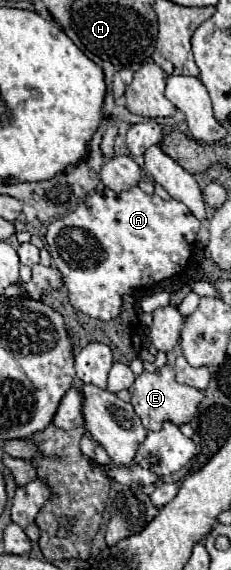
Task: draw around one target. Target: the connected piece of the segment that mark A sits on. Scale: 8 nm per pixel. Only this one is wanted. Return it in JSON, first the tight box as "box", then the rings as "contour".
{"box":[45,187,199,321],"contour":[[[133,187],[121,193],[103,189],[89,195],[83,203],[77,205],[73,213],[49,225],[45,241],[53,265],[65,279],[71,305],[89,317],[109,321],[121,313],[123,295],[183,273],[191,257],[197,233],[199,219],[189,211],[187,205],[175,199],[163,201],[159,195],[147,195],[139,187]]]}

